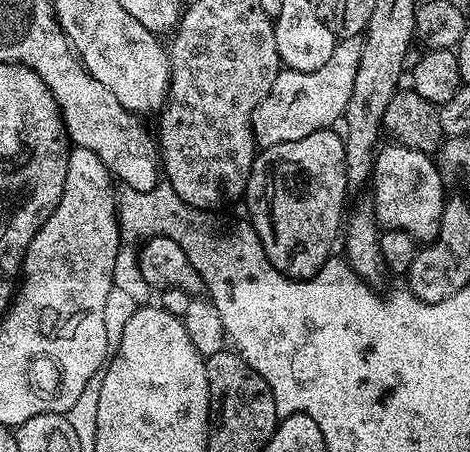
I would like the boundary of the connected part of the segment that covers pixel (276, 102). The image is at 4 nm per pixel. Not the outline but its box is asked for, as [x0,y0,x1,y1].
[253,38,362,149]

